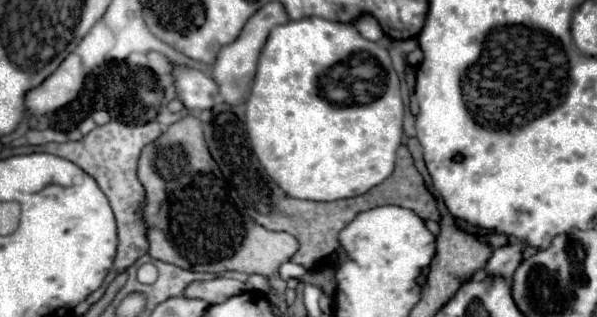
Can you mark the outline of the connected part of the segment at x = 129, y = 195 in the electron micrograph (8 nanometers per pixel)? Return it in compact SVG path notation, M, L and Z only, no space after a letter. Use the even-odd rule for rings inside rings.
M111 121L111 123L105 123L101 127L95 127L81 141L23 145L21 147L21 153L51 153L51 155L59 155L63 159L69 159L97 181L101 191L107 195L107 199L115 211L115 219L117 219L119 247L117 247L117 257L115 257L113 267L119 273L123 273L127 267L131 267L139 257L143 257L149 251L147 223L143 219L145 189L137 179L137 159L139 159L141 149L145 147L145 143L153 143L161 133L163 133L163 125L157 121L147 123L147 127ZM145 135L147 135L147 139L145 139Z

